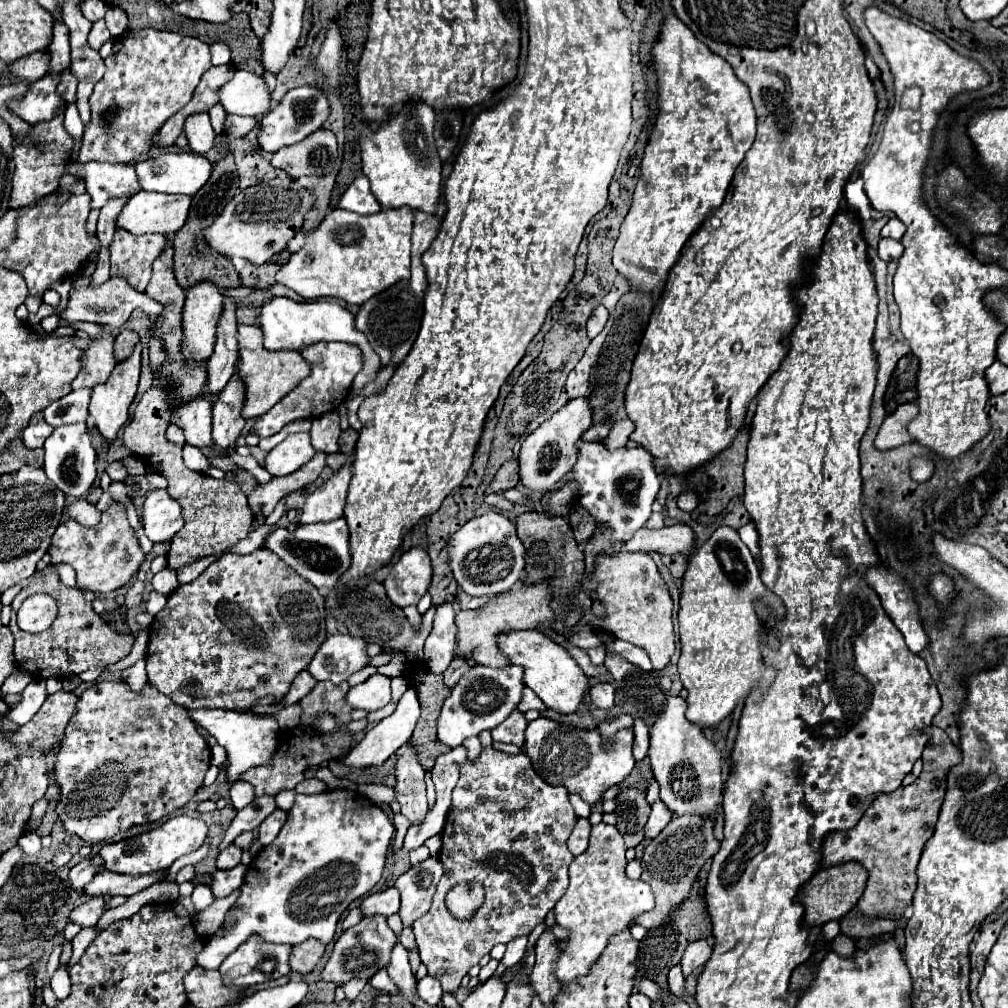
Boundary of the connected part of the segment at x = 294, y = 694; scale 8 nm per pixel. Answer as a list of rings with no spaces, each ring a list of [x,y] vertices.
[[[304,670],[304,672],[300,672],[300,674],[294,678],[294,682],[292,682],[288,694],[286,694],[280,702],[276,702],[276,704],[280,704],[280,706],[296,704],[296,702],[300,702],[314,686],[316,686],[316,680],[312,678],[312,674],[308,674],[308,672]]]

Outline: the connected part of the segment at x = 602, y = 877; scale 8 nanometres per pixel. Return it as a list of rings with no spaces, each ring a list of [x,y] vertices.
[[[600,822],[598,826],[592,826],[588,850],[576,856],[570,864],[570,886],[562,900],[554,906],[556,922],[570,930],[570,938],[566,940],[568,944],[564,944],[562,956],[556,962],[556,976],[560,982],[572,982],[574,978],[588,974],[590,966],[604,952],[610,936],[628,928],[638,914],[648,912],[654,906],[652,890],[648,884],[630,880],[624,874],[624,852],[626,846],[616,826]]]

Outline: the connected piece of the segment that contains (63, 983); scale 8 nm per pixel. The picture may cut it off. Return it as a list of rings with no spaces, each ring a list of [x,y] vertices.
[[[51,978],[50,985],[58,1000],[64,1000],[71,992],[72,983],[70,978]]]

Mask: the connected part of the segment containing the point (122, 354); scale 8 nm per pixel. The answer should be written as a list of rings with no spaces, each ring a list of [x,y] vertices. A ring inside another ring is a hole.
[[[122,330],[116,340],[114,340],[114,358],[116,362],[122,362],[124,358],[128,358],[134,350],[134,346],[138,344],[138,334],[132,330]]]

